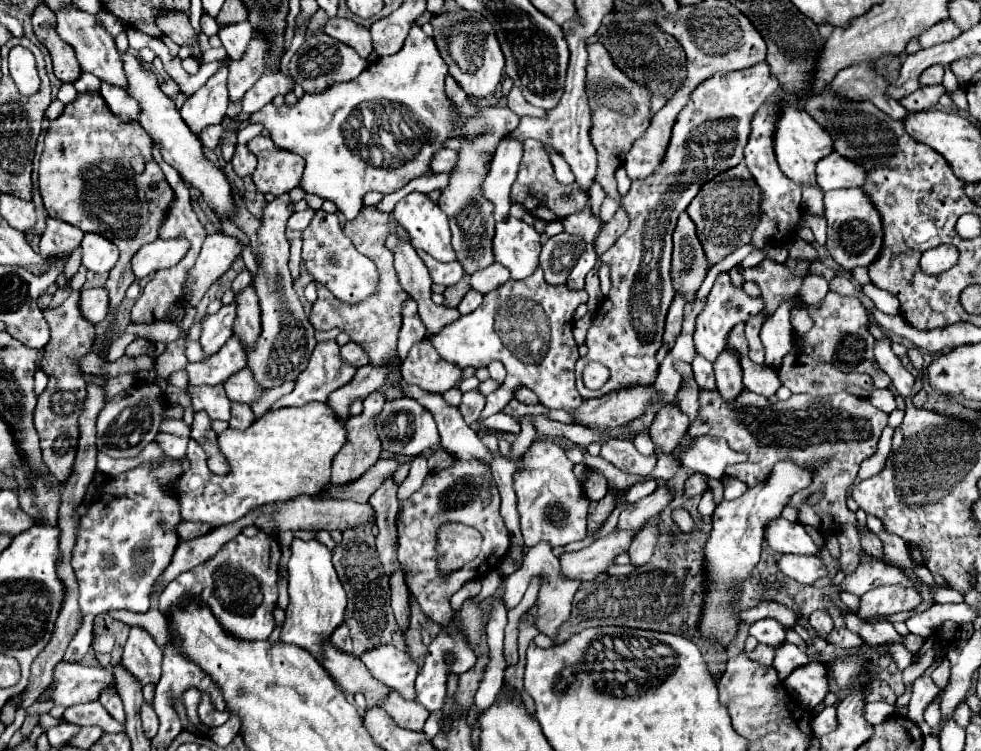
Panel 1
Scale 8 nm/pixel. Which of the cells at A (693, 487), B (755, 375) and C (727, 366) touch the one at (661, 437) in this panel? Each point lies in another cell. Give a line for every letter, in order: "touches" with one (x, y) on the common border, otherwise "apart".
A: apart
B: apart
C: apart

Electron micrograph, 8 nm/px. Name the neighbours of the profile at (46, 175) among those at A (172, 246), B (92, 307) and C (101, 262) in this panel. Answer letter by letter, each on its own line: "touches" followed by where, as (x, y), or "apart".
A: touches (136, 253)
B: touches (108, 297)
C: touches (110, 241)

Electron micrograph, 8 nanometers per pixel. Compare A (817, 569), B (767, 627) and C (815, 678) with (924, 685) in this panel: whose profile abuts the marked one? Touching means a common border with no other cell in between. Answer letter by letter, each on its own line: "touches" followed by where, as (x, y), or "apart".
A: apart
B: apart
C: apart

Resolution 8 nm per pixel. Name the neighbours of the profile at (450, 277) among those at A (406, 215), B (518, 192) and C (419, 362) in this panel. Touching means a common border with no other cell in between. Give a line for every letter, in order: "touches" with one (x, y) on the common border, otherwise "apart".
A: touches (435, 258)
B: apart
C: apart

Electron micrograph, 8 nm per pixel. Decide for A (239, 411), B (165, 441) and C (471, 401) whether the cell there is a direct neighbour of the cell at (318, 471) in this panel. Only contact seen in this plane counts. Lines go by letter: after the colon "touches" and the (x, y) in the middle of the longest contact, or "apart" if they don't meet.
A: touches (244, 428)
B: touches (186, 446)
C: apart

